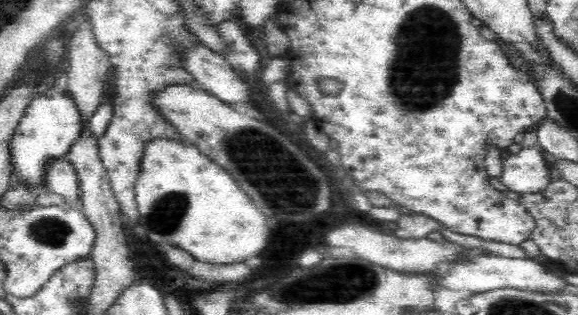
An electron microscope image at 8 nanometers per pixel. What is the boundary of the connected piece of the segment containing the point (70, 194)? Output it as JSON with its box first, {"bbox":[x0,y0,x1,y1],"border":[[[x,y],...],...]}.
{"bbox":[45,159,81,208],"border":[[[59,159],[45,168],[45,189],[61,196],[66,208],[81,208],[79,178],[73,164],[67,159]]]}

